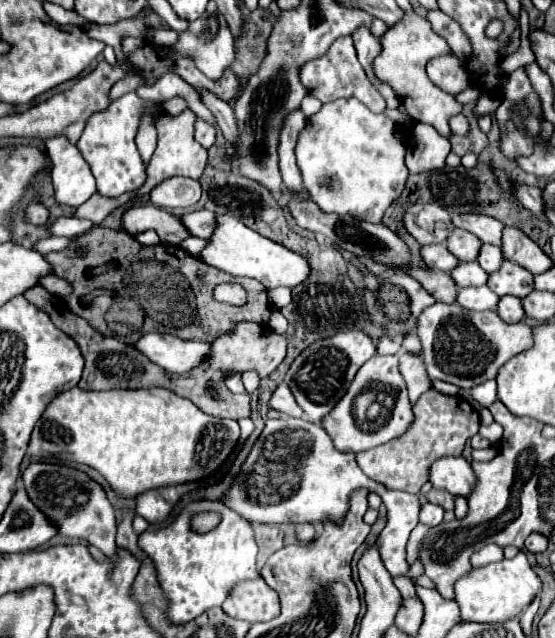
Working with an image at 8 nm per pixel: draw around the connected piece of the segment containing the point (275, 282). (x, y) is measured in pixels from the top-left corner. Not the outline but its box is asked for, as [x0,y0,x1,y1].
[200,215,310,289]

